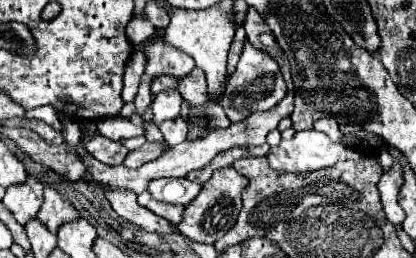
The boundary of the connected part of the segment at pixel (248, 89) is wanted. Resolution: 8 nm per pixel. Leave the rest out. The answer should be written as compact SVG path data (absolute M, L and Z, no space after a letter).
M246 40L240 60L238 60L238 66L228 80L226 92L222 94L222 108L224 108L226 116L230 118L230 122L240 122L252 112L274 108L286 96L286 90L288 88L284 84L282 72L278 68L278 64L274 62L274 58L270 54L254 48L250 44L250 40Z

